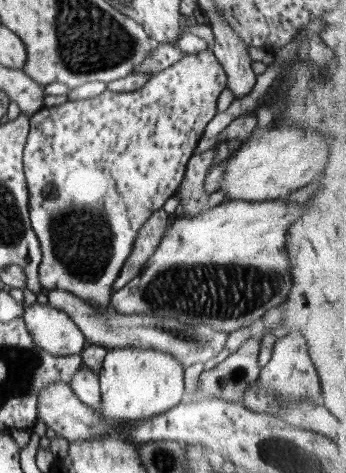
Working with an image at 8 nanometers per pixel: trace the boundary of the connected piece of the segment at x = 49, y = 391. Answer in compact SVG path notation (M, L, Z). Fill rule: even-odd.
M62 383L48 385L39 392L37 415L37 419L46 424L50 434L61 435L68 441L88 441L90 438L94 438L94 436L104 437L104 432L112 434L112 432L118 430L117 423L114 423L114 421L112 426L102 425L102 419L97 415L97 411L82 403L72 392L69 385ZM107 427L113 427L113 429L108 430Z

